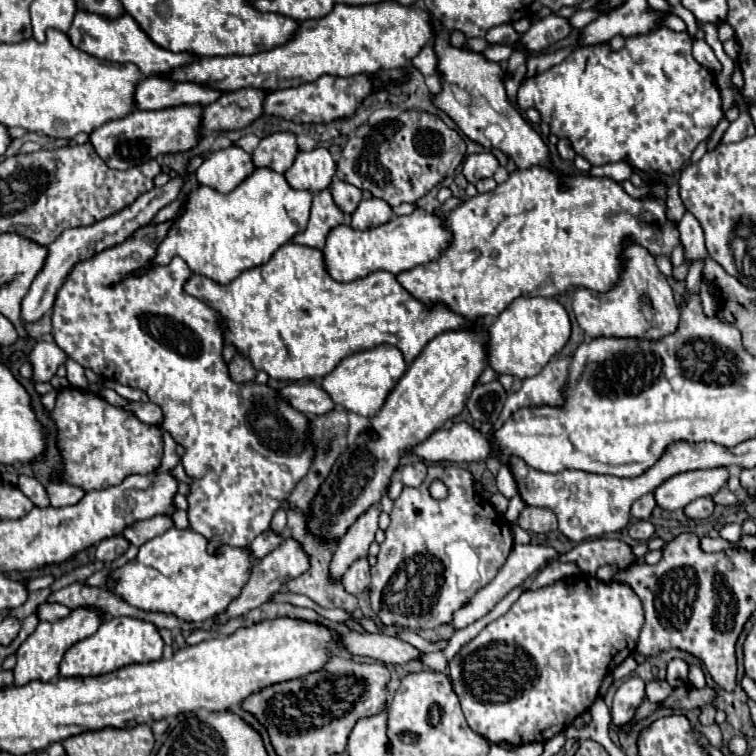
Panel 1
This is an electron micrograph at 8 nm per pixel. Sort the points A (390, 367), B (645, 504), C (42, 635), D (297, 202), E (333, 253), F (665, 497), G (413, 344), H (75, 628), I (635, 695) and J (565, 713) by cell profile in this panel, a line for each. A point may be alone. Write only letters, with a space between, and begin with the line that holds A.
A
B
C H
D
E
F
G
I
J

